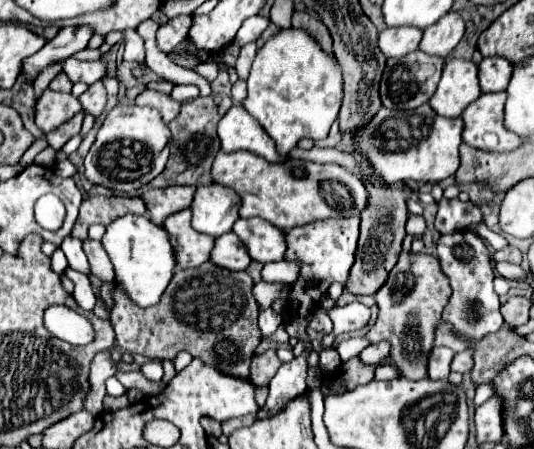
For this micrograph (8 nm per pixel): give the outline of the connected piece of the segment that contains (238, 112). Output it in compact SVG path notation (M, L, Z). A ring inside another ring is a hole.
M240 105L230 107L226 115L220 119L218 137L220 137L224 153L250 151L272 163L282 161L278 159L274 143L270 141L270 137L266 137L264 129Z

